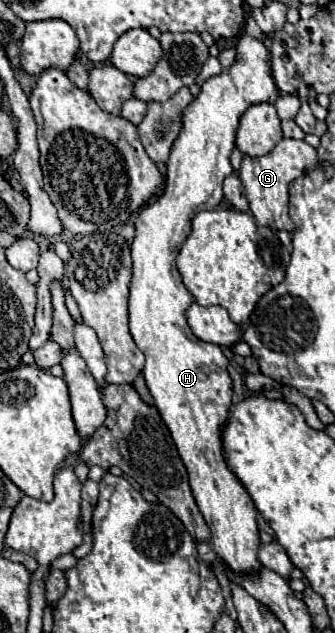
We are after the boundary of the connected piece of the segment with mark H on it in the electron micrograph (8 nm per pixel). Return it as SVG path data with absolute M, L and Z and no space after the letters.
M241 34L235 48L235 64L227 72L205 80L199 96L183 110L183 128L171 146L163 194L135 216L129 330L137 348L145 354L143 378L187 468L195 502L211 530L211 546L231 570L249 572L261 566L257 560L259 532L255 504L231 472L221 440L233 396L233 382L227 372L229 362L217 344L185 334L189 332L185 314L193 296L183 286L175 268L175 256L191 232L191 218L201 210L217 208L223 200L223 180L233 174L229 158L235 148L239 118L253 104L273 104L279 98L271 76L267 44Z

